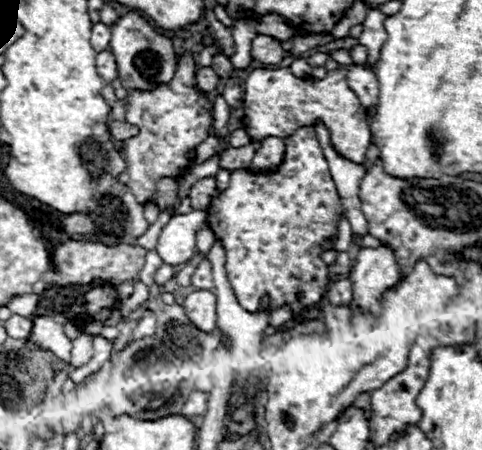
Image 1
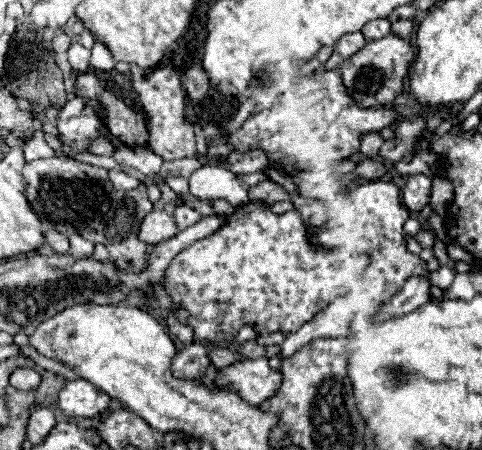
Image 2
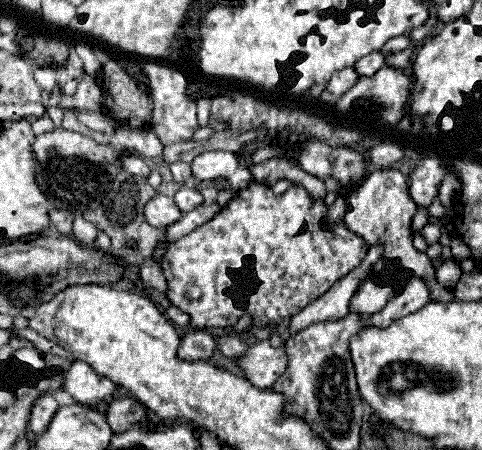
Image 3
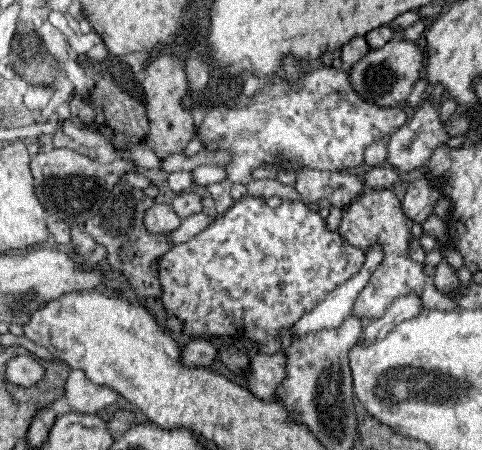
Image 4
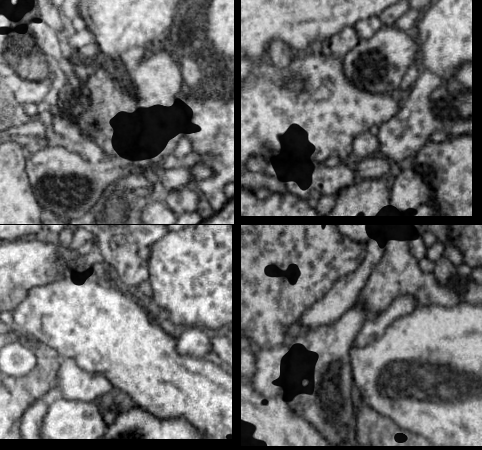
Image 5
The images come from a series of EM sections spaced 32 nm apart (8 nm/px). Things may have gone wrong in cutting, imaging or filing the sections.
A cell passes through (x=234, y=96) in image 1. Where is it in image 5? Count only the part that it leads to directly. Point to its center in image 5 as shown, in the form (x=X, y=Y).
(x=371, y=167)

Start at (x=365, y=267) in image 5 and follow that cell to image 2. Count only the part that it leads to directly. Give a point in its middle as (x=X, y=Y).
(x=331, y=322)

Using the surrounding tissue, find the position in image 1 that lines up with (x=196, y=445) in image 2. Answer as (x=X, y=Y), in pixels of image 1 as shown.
(x=432, y=332)

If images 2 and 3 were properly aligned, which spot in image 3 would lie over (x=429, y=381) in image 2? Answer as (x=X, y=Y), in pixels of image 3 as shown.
(x=434, y=381)

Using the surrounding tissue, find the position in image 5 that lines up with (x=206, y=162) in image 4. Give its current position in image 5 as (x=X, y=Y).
(x=199, y=160)

